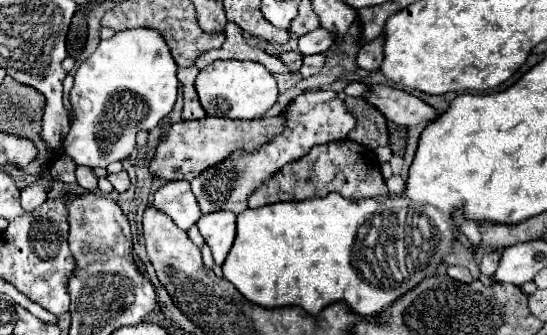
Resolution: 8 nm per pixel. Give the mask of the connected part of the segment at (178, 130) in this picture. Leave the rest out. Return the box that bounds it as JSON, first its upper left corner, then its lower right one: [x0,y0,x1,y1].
[148,114,286,182]

